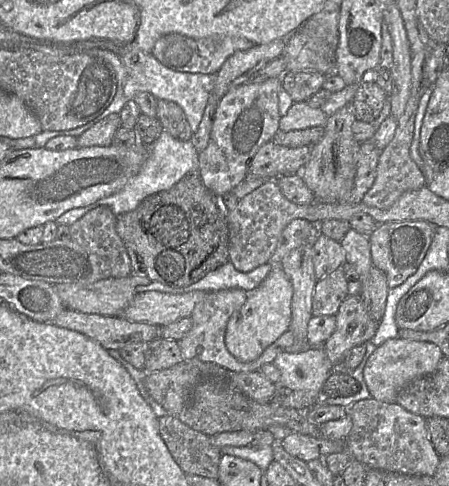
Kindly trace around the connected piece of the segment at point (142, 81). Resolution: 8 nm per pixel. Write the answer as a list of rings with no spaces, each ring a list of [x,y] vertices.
[[[91,49],[90,52],[86,53],[105,58],[112,64],[115,70],[117,89],[111,104],[96,119],[81,127],[65,131],[42,131],[40,134],[34,136],[36,147],[45,148],[46,143],[50,139],[58,136],[73,136],[78,138],[103,118],[114,113],[119,114],[123,106],[129,100],[133,100],[138,92],[149,92],[157,100],[167,100],[176,103],[183,110],[192,134],[197,132],[209,95],[213,90],[217,73],[201,74],[177,72],[163,66],[153,57],[153,55],[143,52],[139,52],[139,54],[130,53],[120,56],[110,50]]]

